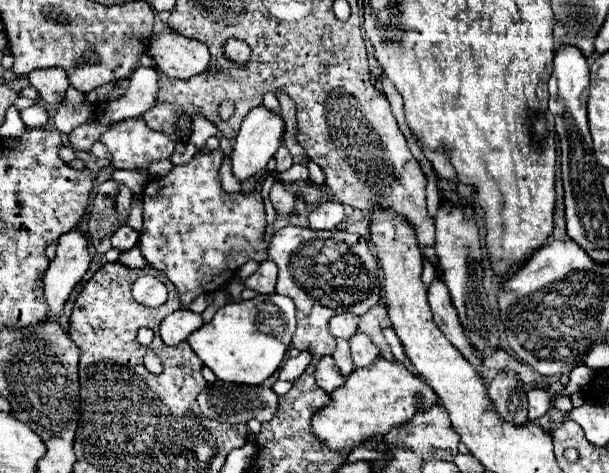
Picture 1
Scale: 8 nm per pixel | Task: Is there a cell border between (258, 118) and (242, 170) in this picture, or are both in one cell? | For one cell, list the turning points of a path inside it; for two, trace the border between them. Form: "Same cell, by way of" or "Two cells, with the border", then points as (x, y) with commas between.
Same cell, by way of (246, 136)

